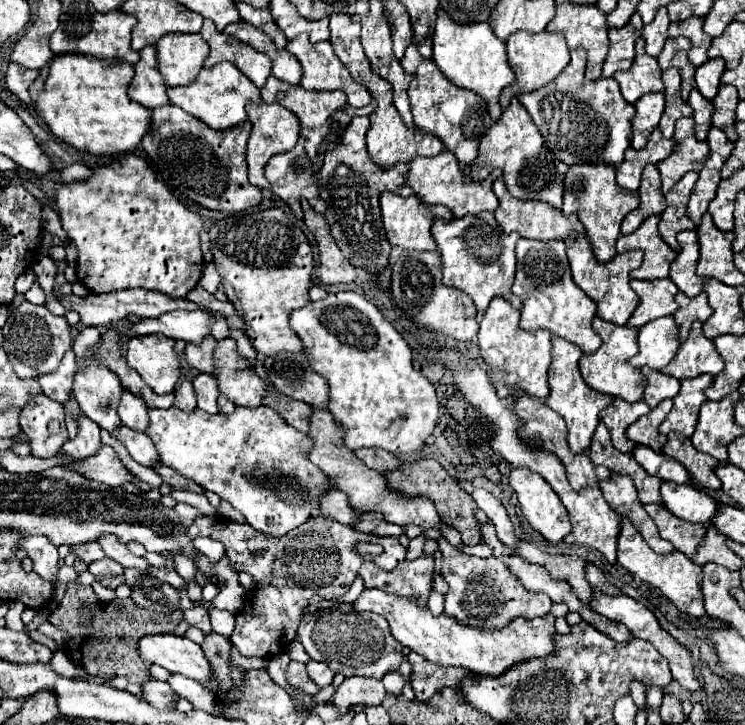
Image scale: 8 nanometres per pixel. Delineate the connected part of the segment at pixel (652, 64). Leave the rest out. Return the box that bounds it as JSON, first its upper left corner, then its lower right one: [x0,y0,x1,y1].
[614,39,664,103]

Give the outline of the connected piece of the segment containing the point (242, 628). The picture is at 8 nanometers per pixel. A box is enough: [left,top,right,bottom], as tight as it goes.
[188,515,406,659]

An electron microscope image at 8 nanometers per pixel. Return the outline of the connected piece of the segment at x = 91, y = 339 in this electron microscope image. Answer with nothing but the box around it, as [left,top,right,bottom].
[72,327,100,359]

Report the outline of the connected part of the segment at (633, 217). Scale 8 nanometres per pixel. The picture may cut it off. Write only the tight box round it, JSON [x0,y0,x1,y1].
[622,165,666,233]

